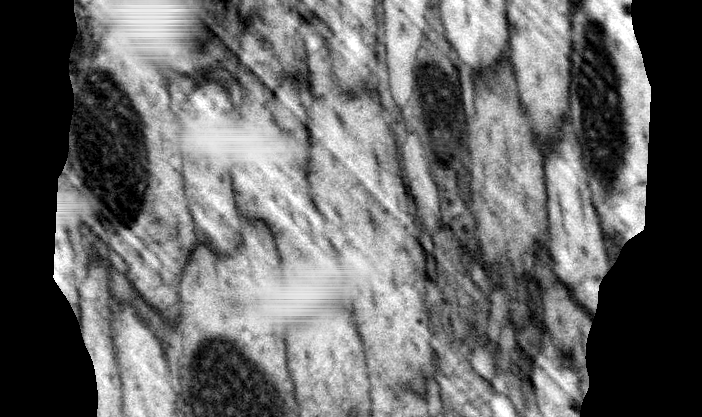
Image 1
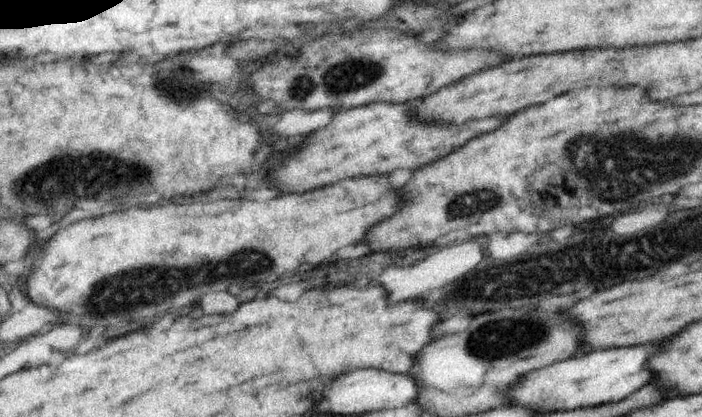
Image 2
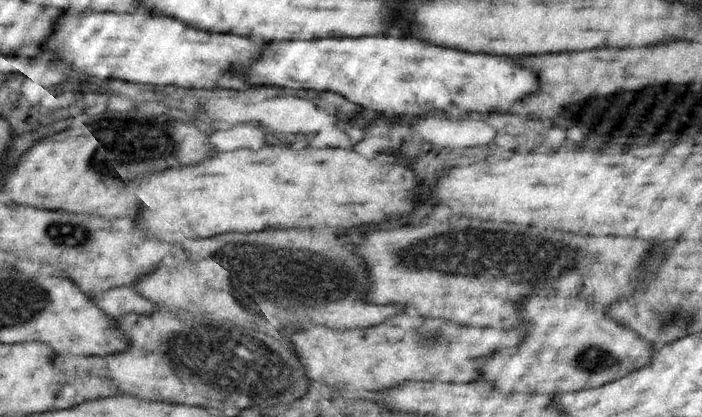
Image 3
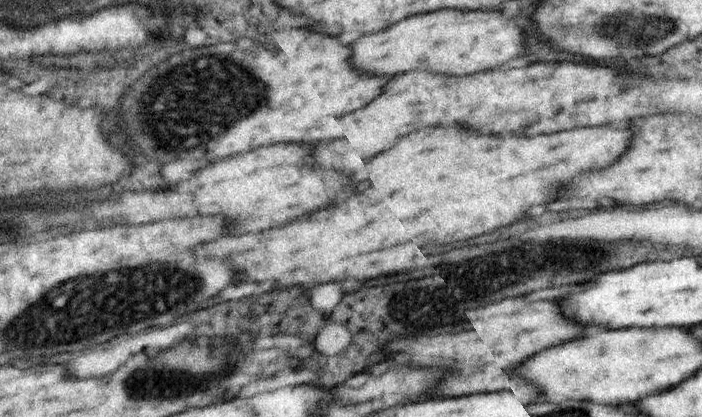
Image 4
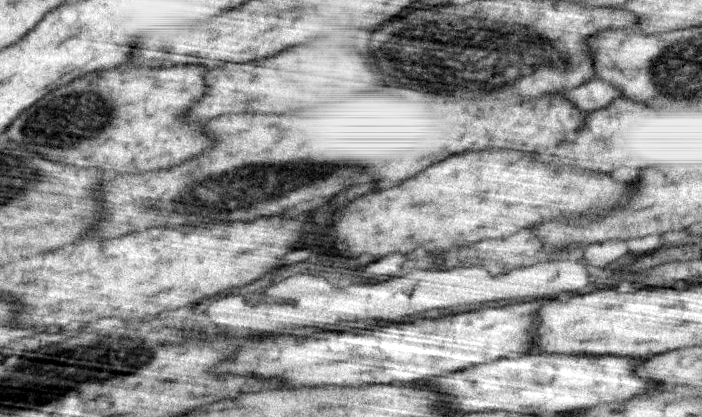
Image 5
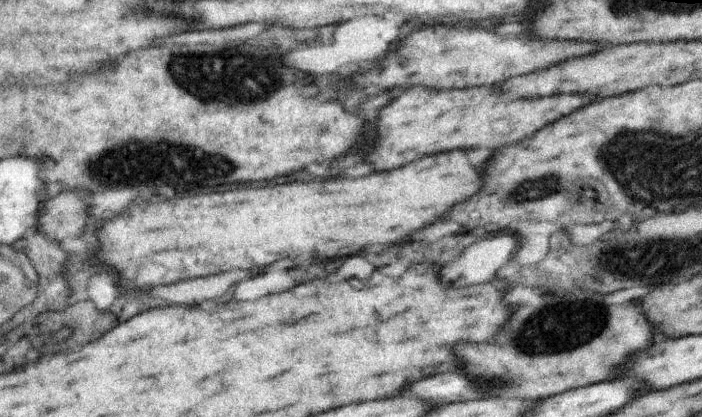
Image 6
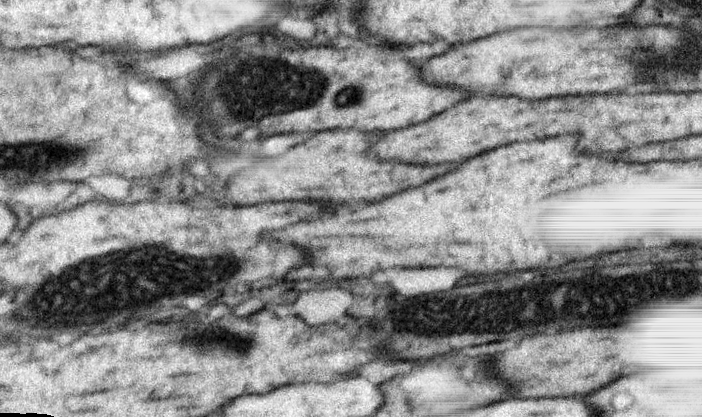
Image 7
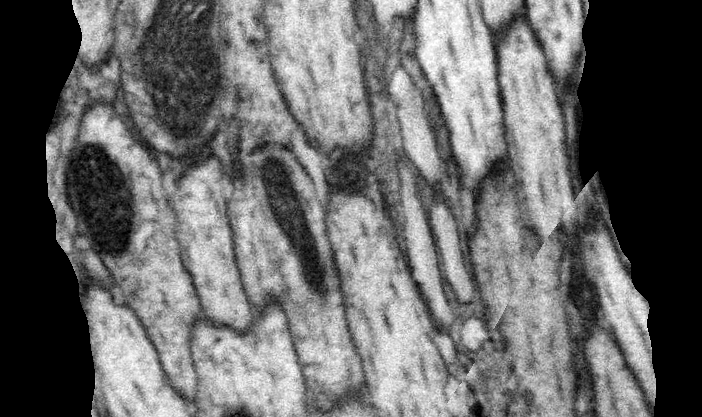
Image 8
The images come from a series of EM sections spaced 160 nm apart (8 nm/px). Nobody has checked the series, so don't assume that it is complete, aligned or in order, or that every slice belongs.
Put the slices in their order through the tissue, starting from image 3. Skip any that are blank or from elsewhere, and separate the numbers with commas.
3, 5, 8, 1, 4, 7, 2, 6

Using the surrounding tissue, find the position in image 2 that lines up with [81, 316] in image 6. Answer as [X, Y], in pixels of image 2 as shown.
[73, 329]

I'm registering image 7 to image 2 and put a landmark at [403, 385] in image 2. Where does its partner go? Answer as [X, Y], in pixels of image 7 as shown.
[402, 401]

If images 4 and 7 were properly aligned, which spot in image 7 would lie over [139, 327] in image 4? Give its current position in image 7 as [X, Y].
[132, 315]

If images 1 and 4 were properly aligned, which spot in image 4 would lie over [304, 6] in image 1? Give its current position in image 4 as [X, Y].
[545, 143]

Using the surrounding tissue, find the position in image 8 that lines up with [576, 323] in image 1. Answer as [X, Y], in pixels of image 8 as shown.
[593, 290]

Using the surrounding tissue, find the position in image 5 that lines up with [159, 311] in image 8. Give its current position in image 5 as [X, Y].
[269, 20]

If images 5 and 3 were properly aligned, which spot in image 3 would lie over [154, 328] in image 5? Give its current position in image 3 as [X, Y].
[523, 134]

